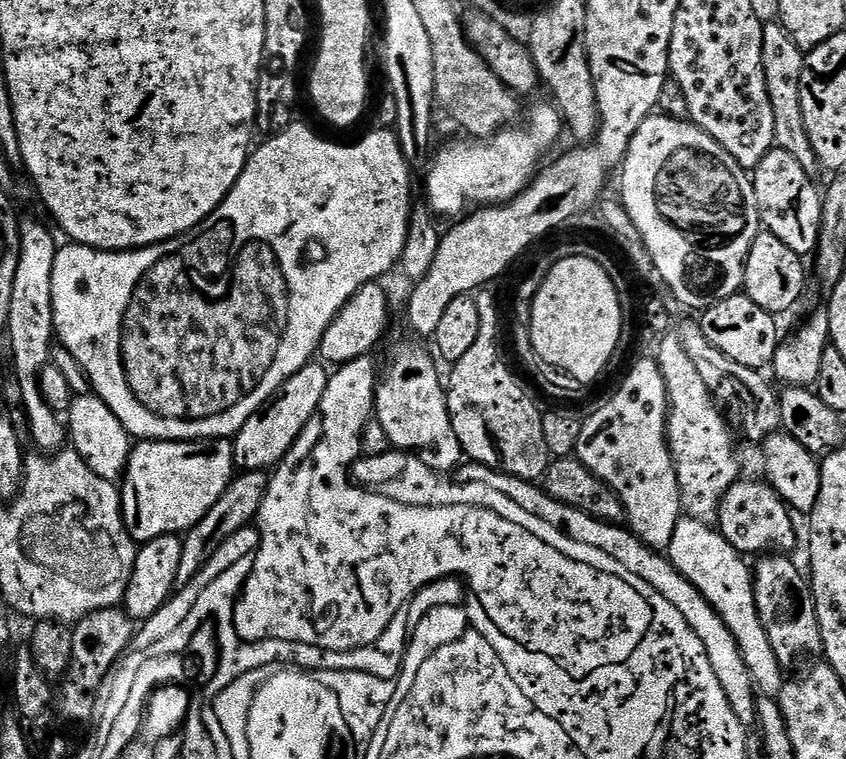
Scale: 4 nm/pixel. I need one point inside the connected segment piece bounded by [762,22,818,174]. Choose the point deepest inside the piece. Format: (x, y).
(783, 60)

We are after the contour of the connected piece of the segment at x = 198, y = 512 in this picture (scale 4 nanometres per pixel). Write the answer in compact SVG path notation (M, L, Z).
M150 440L135 445L124 470L120 505L132 539L147 542L192 528L226 490L234 475L233 441Z

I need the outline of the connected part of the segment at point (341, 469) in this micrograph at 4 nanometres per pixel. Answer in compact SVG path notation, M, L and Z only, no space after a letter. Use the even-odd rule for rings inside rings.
M371 355L351 360L337 367L330 375L326 391L319 402L314 417L304 427L302 434L295 440L295 449L302 450L302 458L310 462L322 448L324 474L340 478L347 474L350 467L363 453L362 434L375 413L376 385L378 368Z

